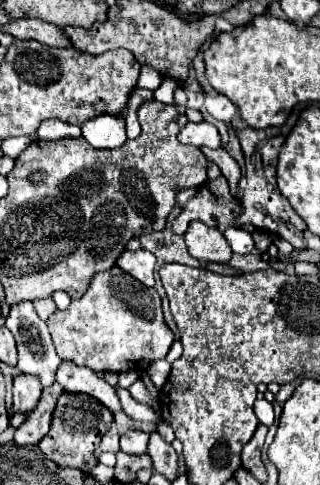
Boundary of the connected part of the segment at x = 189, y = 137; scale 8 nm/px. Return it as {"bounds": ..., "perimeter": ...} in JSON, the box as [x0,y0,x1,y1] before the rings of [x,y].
{"bounds":[178,122,220,148],"perimeter":[[[188,122],[180,134],[178,140],[182,144],[192,144],[192,146],[208,146],[208,148],[220,148],[220,134],[214,124],[210,122],[198,122],[192,124]]]}

